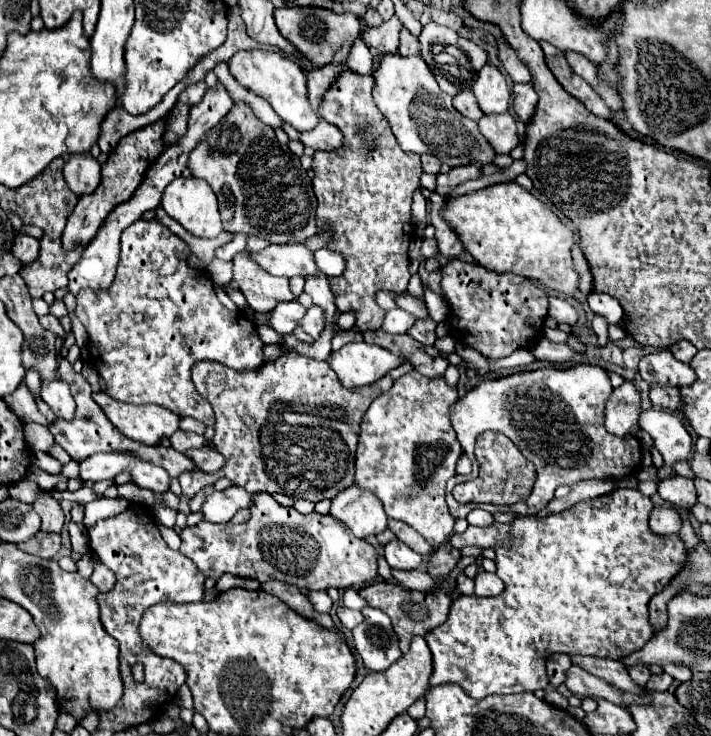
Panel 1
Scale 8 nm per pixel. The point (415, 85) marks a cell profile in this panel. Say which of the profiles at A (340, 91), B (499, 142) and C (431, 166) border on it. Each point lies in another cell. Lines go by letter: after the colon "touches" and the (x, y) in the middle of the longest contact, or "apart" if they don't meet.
A: touches (388, 121)
B: touches (486, 139)
C: touches (434, 156)

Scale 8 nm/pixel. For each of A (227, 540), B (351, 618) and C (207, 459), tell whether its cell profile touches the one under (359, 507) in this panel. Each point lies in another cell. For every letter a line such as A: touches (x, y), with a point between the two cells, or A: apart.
A: touches (348, 530)
B: apart
C: apart

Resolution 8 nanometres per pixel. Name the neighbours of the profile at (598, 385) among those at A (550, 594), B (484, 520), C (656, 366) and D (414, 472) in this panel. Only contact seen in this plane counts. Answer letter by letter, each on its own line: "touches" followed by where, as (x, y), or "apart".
A: touches (525, 516)
B: touches (478, 507)
C: apart
D: touches (454, 428)

